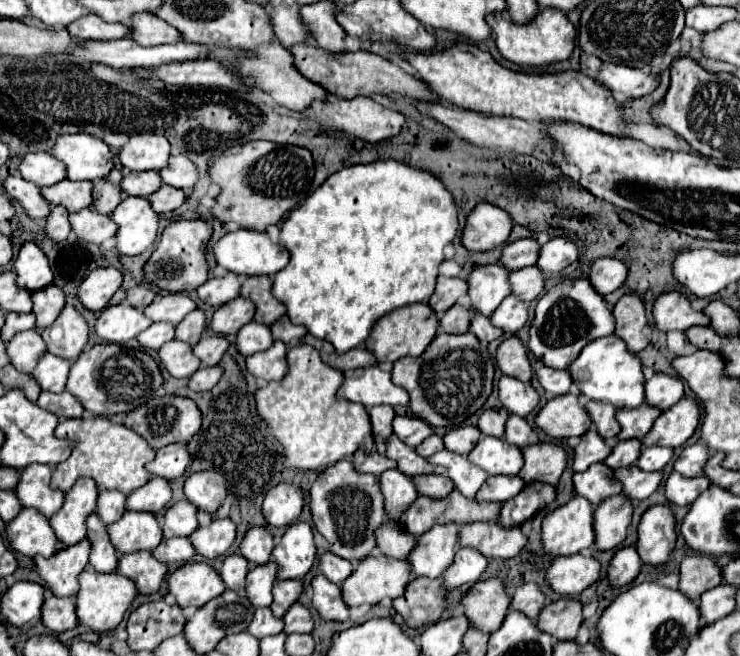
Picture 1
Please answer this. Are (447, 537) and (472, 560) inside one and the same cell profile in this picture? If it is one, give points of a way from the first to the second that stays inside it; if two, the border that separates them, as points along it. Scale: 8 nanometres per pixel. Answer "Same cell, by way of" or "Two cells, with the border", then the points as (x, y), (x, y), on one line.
Two cells, with the border (442, 576), (445, 573), (445, 570), (447, 570), (447, 568), (453, 563), (456, 551), (460, 546)

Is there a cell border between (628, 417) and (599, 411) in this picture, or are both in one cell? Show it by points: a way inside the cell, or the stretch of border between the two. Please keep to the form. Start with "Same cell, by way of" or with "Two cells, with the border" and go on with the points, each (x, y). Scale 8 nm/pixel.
Two cells, with the border (618, 409), (616, 417), (619, 421), (619, 424), (621, 425), (621, 431), (618, 440)

